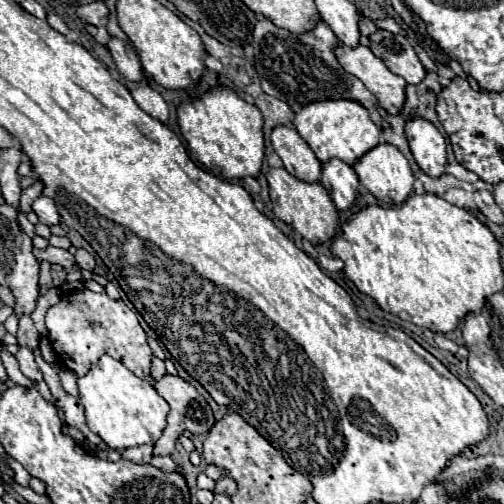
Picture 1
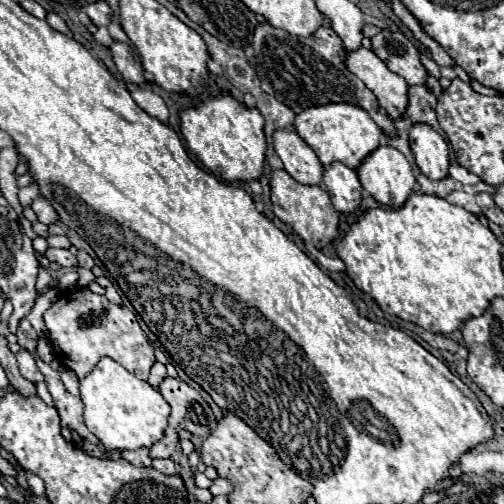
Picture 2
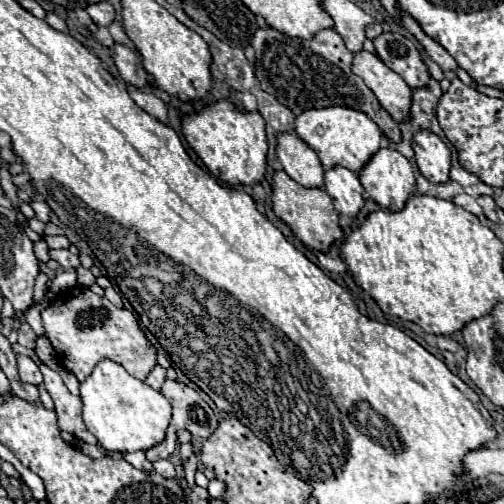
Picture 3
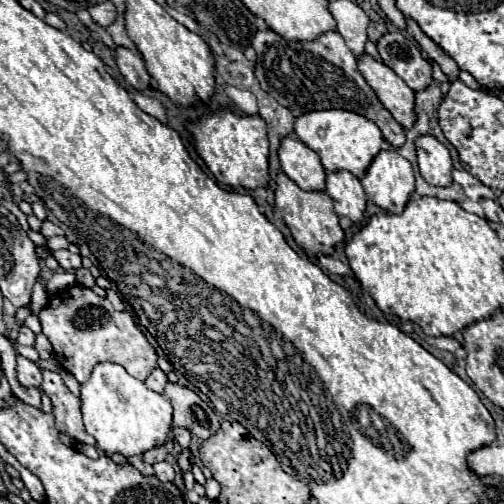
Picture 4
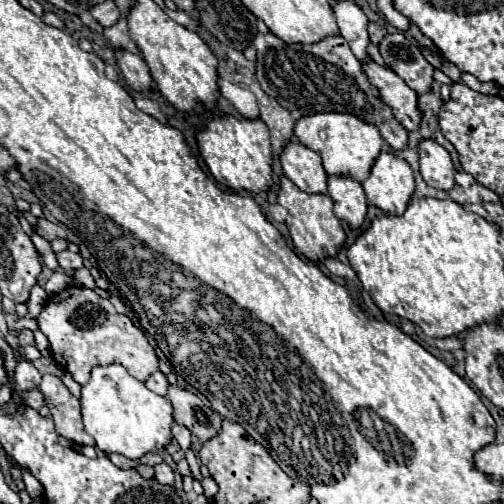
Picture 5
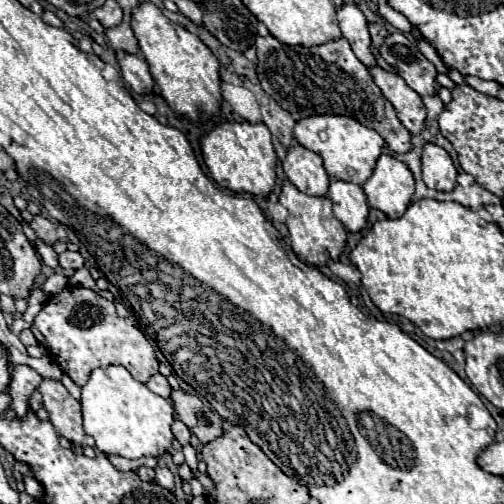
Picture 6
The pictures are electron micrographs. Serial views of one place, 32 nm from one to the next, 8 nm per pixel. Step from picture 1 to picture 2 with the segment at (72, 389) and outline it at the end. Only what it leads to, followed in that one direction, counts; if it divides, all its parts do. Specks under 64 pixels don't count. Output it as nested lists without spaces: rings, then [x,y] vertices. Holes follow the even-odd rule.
[[[64,368],[60,373],[60,377],[62,382],[64,382],[64,386],[66,386],[66,390],[72,394],[72,396],[79,397],[79,380],[76,378],[76,374],[74,372],[70,372],[70,370]]]

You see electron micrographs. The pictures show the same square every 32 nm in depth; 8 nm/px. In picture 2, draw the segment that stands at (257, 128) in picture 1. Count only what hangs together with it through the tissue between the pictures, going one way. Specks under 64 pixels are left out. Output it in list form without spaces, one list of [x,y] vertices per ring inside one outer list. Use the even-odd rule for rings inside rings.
[[[232,96],[208,98],[200,106],[180,112],[180,130],[188,142],[188,148],[208,170],[212,170],[218,180],[250,182],[262,176],[266,136],[264,118],[256,108],[248,108]]]

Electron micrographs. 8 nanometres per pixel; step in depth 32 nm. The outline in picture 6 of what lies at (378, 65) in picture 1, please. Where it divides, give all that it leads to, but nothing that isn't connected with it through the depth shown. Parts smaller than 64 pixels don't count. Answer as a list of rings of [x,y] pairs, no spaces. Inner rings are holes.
[[[372,66],[368,70],[370,70],[376,86],[382,90],[384,98],[388,98],[392,102],[392,106],[396,108],[400,122],[412,134],[420,134],[424,130],[424,120],[426,120],[422,98],[396,72],[384,70],[380,66]]]

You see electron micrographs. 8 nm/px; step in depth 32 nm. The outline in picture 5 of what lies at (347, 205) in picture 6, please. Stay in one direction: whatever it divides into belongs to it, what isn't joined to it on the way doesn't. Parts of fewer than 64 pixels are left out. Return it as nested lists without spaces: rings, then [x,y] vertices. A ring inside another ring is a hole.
[[[342,176],[328,178],[328,196],[334,200],[334,214],[348,222],[350,228],[360,228],[366,220],[366,194],[360,182]]]

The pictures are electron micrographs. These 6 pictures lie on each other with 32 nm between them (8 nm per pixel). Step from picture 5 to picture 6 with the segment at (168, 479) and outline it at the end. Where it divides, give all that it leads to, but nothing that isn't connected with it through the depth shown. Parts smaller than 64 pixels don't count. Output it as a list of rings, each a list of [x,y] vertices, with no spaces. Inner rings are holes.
[[[156,468],[156,484],[160,484],[162,488],[168,488],[170,492],[174,490],[174,476],[168,468]]]

